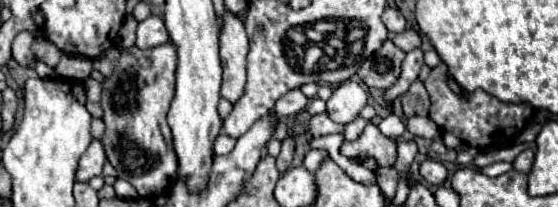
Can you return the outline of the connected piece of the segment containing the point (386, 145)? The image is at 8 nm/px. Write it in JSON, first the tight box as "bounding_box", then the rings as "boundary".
{"bounding_box":[341,123,397,167],"boundary":[[[367,123],[365,131],[361,133],[361,137],[353,143],[345,141],[341,147],[341,153],[347,155],[349,159],[357,159],[359,155],[369,155],[377,159],[379,167],[391,167],[397,159],[397,143],[395,139],[389,139],[385,135],[381,135],[381,131],[377,129],[375,123]]]}

